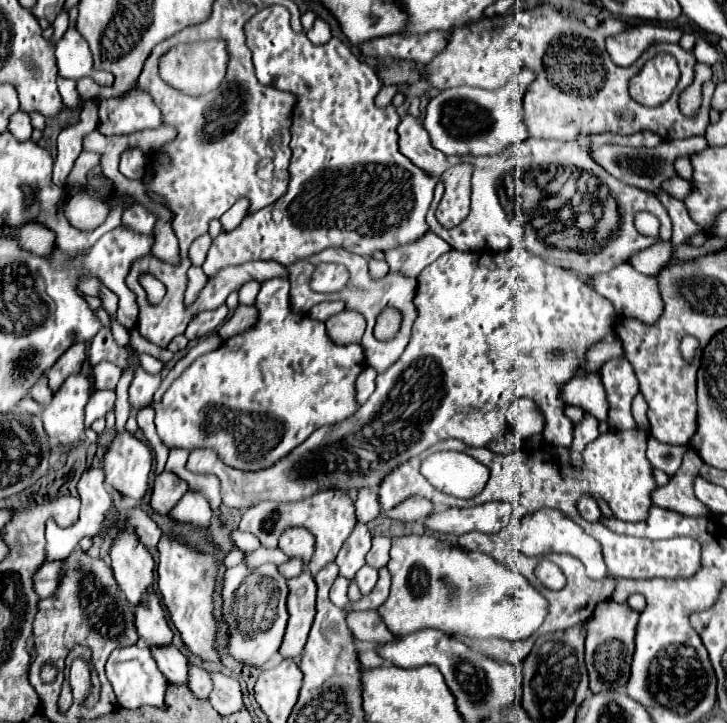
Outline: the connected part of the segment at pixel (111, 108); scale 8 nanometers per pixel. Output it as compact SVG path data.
M142 89L98 101L98 131L102 135L130 135L162 125L162 111Z

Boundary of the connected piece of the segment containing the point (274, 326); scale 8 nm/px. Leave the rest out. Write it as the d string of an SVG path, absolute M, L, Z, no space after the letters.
M276 277L264 281L256 299L260 311L258 323L250 331L226 339L216 351L198 357L164 393L162 401L150 403L158 417L158 435L166 447L182 447L190 451L196 449L196 445L204 445L216 449L226 465L256 471L288 455L318 427L340 423L358 409L354 401L354 383L360 369L366 365L364 351L358 343L336 345L328 337L324 323L294 313L290 309L288 291L288 279Z

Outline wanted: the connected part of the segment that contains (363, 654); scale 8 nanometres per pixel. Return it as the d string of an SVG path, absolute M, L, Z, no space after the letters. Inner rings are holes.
M368 649L368 651L360 651L360 663L364 669L374 669L384 665L384 659L374 649Z

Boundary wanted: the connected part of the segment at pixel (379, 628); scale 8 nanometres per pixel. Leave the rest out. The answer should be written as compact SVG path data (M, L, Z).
M376 609L348 611L346 621L358 641L368 641L372 645L378 645L378 643L394 639L394 635L388 631L388 627L384 625Z

